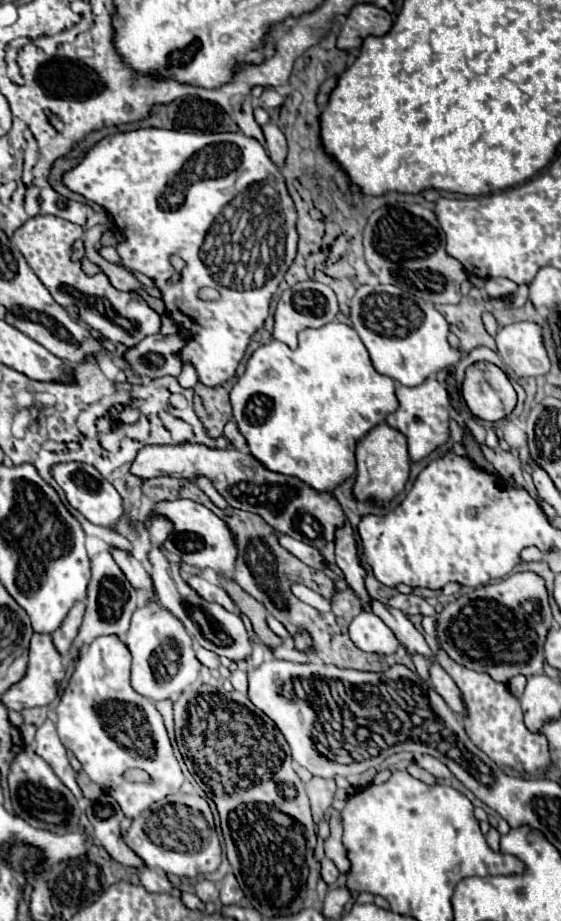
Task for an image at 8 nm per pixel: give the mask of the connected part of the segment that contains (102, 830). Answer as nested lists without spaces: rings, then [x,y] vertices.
[[[111,803],[109,809],[111,809],[111,817],[107,817],[107,819],[99,819],[99,817],[95,817],[93,811],[89,811],[89,821],[95,827],[97,841],[107,849],[107,853],[115,861],[129,865],[129,867],[143,867],[143,861],[125,845],[125,841],[119,833],[119,823],[123,821],[123,811],[119,809],[117,803]]]

